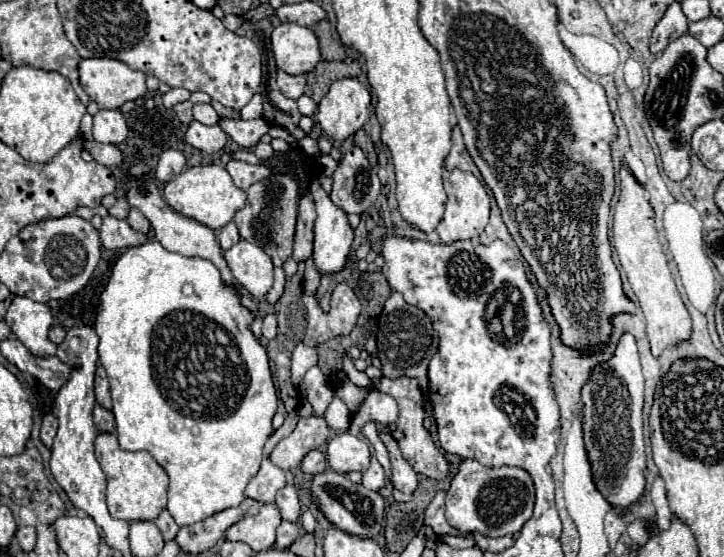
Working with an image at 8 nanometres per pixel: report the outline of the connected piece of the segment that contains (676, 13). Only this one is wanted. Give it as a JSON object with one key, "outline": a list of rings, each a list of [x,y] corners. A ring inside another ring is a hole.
{"outline":[[[672,3],[652,33],[650,51],[654,55],[660,55],[668,47],[668,43],[678,39],[686,31],[688,31],[688,17],[682,13],[680,3]]]}

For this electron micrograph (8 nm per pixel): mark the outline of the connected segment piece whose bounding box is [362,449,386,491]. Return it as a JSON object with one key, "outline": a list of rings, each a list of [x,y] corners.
{"outline":[[[372,449],[372,463],[370,467],[364,471],[364,477],[362,477],[362,485],[366,489],[372,489],[372,491],[378,491],[386,485],[386,475],[384,475],[384,469],[382,465],[376,461],[374,457],[374,449]]]}

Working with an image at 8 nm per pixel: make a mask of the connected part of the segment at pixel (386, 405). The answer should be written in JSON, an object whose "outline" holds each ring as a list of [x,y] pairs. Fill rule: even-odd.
{"outline":[[[370,391],[368,399],[360,405],[360,411],[352,417],[352,425],[348,431],[360,439],[362,437],[360,429],[364,423],[376,421],[378,425],[388,427],[390,423],[394,423],[396,413],[398,413],[398,405],[390,395],[384,395],[380,391]]]}

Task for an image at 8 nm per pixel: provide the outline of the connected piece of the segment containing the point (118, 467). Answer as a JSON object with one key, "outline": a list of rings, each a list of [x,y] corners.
{"outline":[[[100,433],[96,437],[96,457],[108,479],[108,511],[114,519],[122,521],[154,521],[166,509],[168,475],[146,451],[128,453],[118,445],[116,435]]]}

